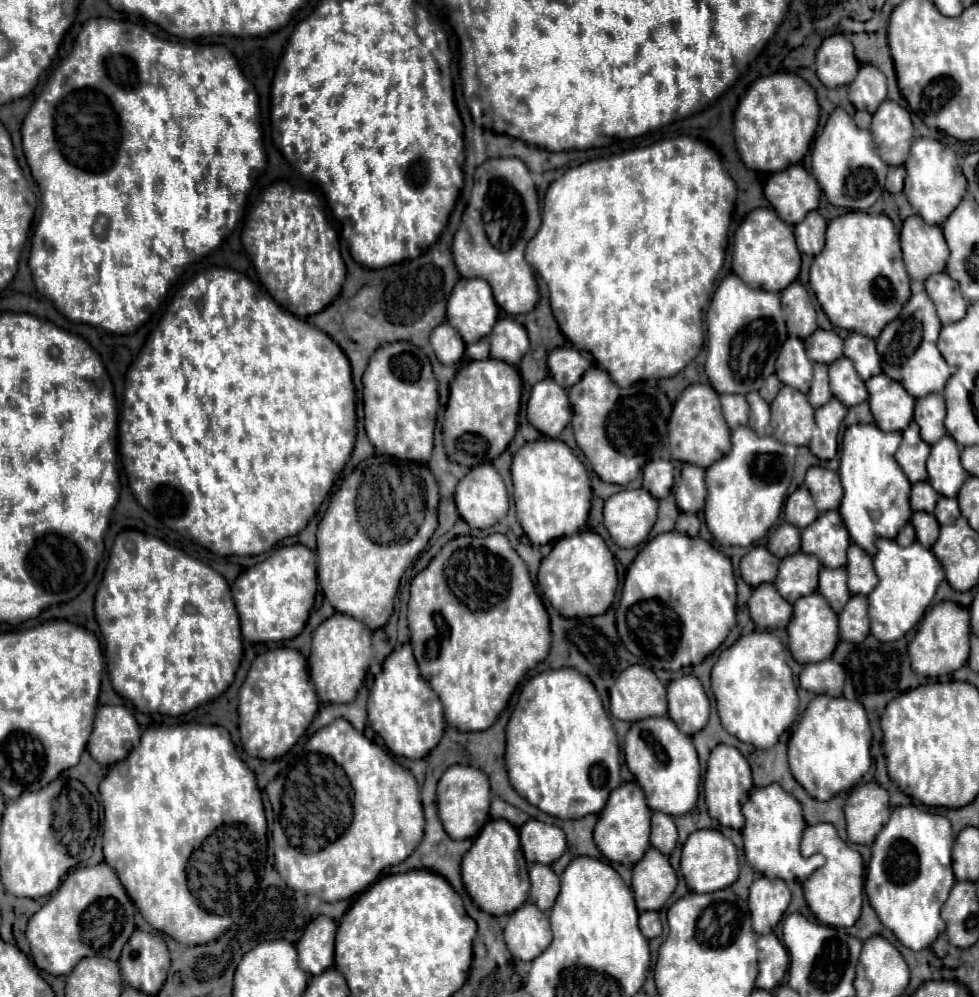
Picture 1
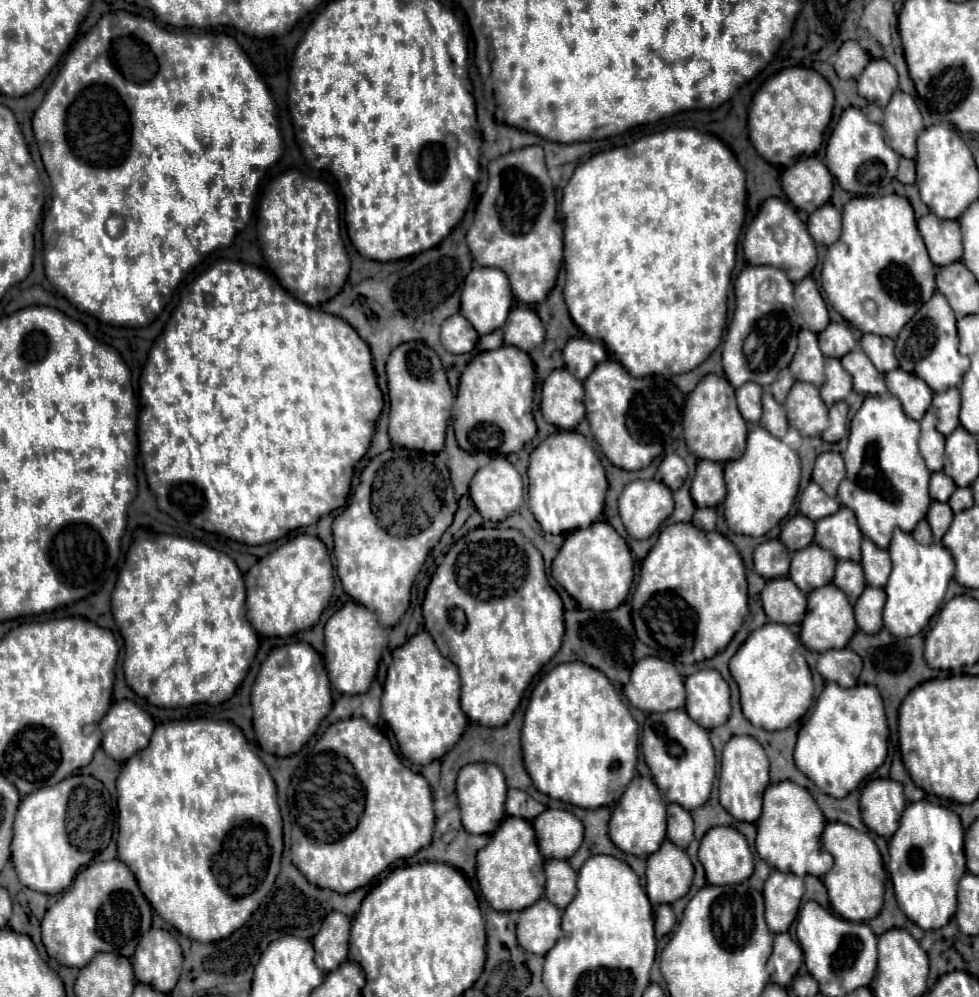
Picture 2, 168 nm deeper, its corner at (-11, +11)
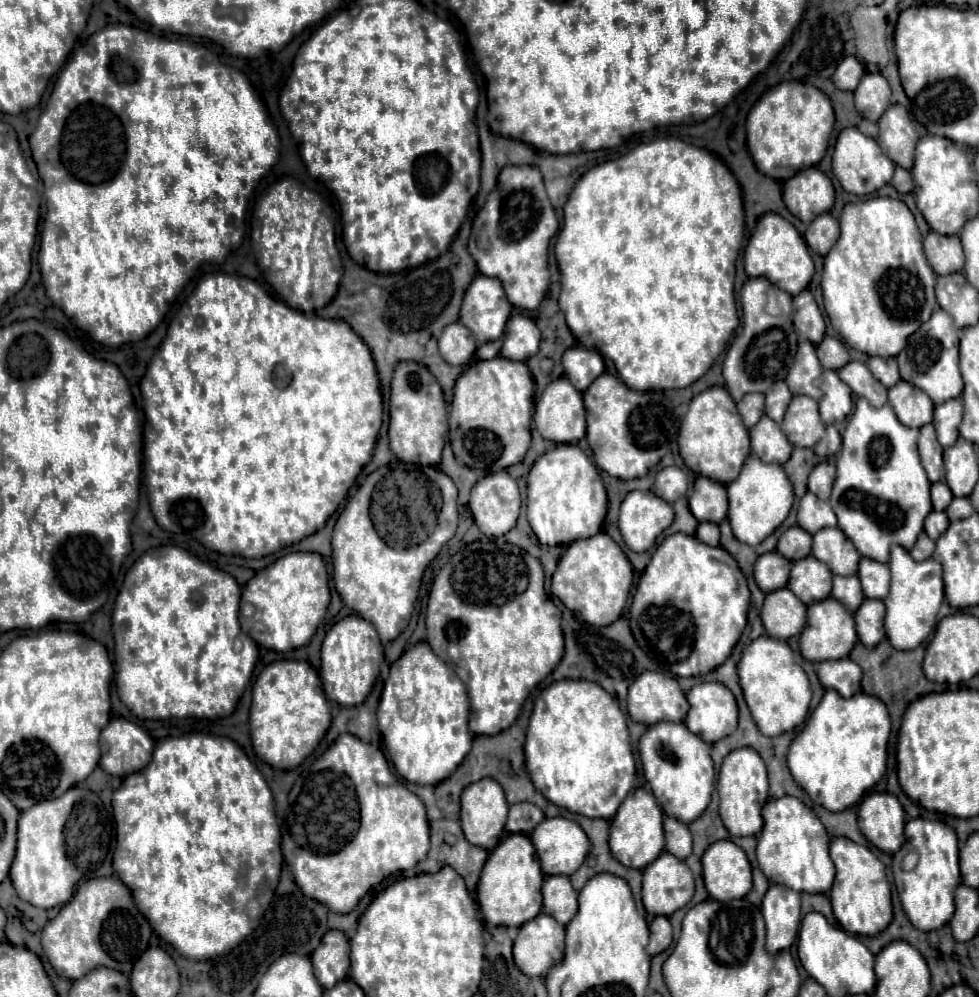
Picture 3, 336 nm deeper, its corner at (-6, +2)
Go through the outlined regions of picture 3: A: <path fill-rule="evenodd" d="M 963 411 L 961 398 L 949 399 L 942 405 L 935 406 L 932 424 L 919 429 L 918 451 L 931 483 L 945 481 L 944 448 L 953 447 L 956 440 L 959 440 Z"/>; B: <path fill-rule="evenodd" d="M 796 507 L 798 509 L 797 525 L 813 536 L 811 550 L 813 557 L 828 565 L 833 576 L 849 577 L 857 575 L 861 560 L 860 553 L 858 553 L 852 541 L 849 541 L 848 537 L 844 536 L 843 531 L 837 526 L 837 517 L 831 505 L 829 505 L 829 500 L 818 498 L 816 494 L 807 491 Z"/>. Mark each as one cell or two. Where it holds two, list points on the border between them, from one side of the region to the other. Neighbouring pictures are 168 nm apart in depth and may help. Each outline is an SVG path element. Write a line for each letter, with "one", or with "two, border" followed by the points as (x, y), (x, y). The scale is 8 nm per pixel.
A: two, border (932, 423), (937, 441), (943, 448)
B: two, border (837, 526), (821, 528), (813, 536)

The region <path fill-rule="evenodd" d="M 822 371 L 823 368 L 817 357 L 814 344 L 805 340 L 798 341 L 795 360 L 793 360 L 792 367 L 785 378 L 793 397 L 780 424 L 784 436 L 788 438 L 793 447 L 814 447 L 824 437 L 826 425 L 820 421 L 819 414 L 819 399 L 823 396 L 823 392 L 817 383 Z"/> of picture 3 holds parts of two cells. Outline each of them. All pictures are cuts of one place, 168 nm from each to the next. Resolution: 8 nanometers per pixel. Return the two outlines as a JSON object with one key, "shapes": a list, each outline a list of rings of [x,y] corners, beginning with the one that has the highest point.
{"shapes":[[[[801,340],[798,341],[795,360],[787,373],[785,382],[793,396],[806,395],[819,400],[823,392],[819,389],[817,381],[822,371],[814,344]]],[[[795,395],[788,404],[780,428],[793,447],[814,447],[824,437],[824,424],[820,421],[819,400]]]]}

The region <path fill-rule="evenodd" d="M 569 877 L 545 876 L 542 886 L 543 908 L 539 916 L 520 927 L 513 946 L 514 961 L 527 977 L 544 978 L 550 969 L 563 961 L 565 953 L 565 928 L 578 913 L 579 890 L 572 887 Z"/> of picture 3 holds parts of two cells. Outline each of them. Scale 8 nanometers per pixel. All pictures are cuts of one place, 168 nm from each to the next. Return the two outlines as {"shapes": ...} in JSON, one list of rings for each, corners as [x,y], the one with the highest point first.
{"shapes":[[[[545,876],[542,886],[543,908],[547,913],[566,928],[578,913],[579,890],[572,887],[569,877]]],[[[540,912],[539,916],[536,916],[532,921],[521,925],[513,949],[516,966],[521,973],[524,973],[524,976],[544,978],[552,967],[563,961],[565,927],[560,925],[554,917],[549,917],[547,913]]]]}

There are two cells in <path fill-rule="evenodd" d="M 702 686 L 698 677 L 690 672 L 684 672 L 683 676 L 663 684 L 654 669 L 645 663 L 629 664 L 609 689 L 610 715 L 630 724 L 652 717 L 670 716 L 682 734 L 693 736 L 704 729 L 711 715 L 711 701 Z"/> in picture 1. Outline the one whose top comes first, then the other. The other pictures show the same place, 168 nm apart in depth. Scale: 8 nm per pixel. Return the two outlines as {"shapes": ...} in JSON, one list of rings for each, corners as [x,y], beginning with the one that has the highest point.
{"shapes":[[[[645,663],[629,664],[616,679],[610,692],[610,715],[630,724],[652,717],[667,716],[667,684],[655,675],[654,669]]],[[[690,672],[667,683],[667,716],[682,734],[698,734],[709,721],[712,706],[702,686]]]]}

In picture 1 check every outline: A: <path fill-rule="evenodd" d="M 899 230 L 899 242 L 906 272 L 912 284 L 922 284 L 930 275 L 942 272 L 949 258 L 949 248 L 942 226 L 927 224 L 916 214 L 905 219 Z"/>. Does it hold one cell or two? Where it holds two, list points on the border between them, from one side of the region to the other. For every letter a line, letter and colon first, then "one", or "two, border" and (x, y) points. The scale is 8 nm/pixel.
A: one

